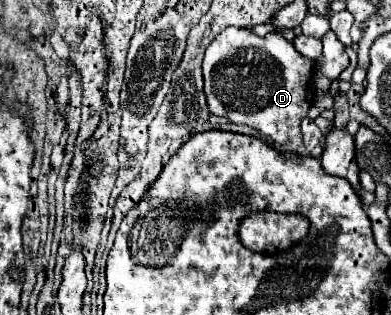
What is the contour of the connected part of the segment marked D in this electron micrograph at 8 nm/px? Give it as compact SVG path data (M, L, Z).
M225 28L203 58L205 96L209 112L227 116L235 124L247 124L269 136L281 152L297 152L303 146L301 120L315 98L313 64L303 58L279 32L255 36L247 28Z

